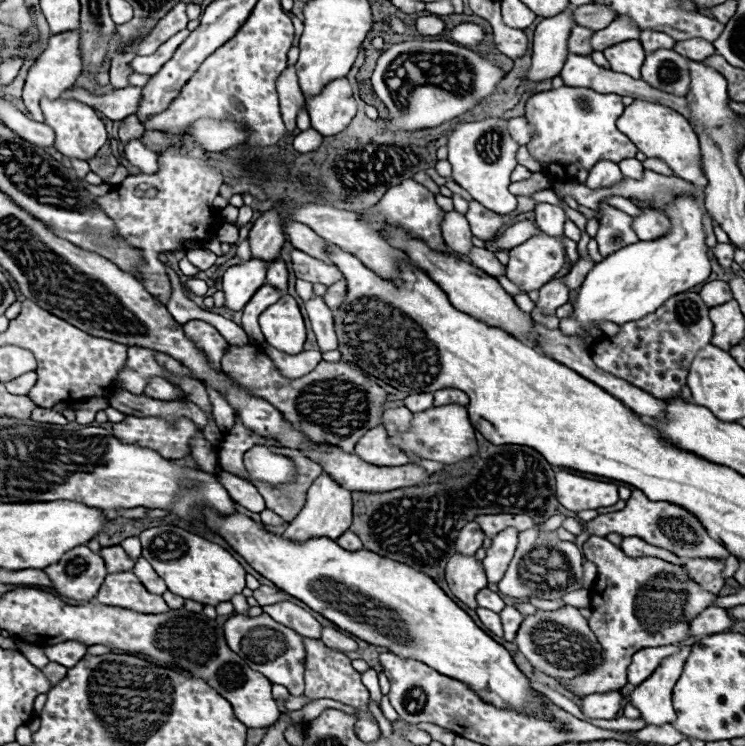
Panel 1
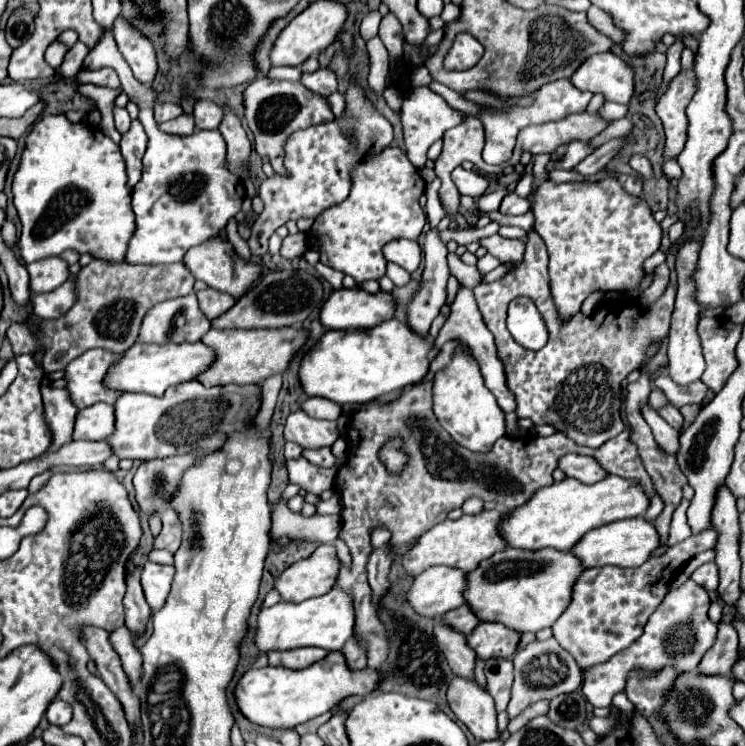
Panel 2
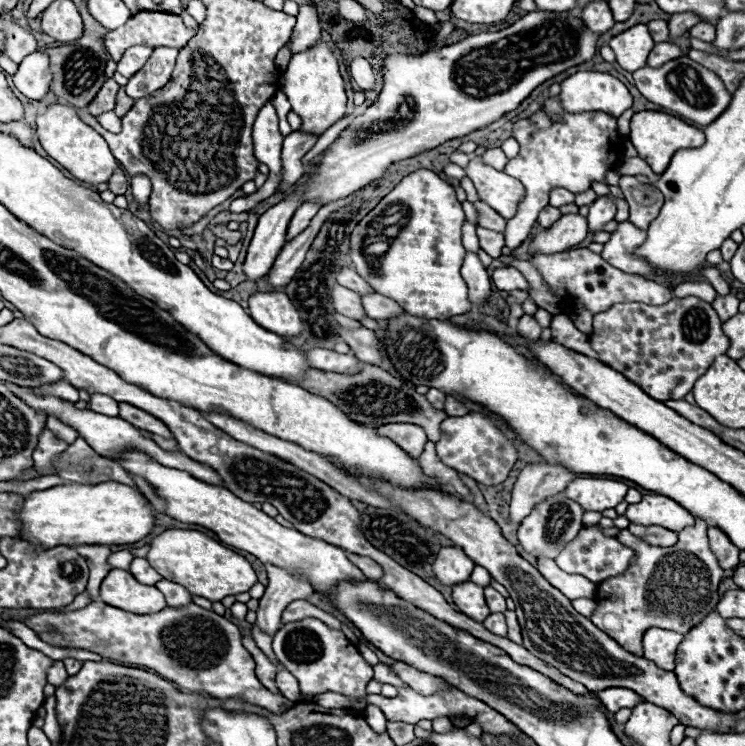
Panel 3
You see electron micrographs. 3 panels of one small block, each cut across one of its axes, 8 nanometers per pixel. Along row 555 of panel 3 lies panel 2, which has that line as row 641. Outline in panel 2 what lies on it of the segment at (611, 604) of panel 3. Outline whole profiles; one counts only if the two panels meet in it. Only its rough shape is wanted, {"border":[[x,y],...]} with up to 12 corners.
{"border":[[708,592],[664,596],[644,634],[584,672],[582,694],[608,708],[632,668],[694,670],[716,638]]}

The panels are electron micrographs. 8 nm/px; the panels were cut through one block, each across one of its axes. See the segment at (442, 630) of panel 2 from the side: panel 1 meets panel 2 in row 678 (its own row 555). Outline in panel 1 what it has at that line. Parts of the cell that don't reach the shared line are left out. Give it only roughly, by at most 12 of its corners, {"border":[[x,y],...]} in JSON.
{"border":[[468,522],[456,540],[456,550],[474,556],[482,548],[484,532]]}

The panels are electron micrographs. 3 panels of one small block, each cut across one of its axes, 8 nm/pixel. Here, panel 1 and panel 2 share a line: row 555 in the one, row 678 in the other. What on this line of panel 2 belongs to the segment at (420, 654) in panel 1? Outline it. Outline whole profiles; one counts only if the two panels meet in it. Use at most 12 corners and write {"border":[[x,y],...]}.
{"border":[[340,652],[304,668],[250,668],[234,688],[242,716],[294,728],[378,672],[348,670]]}

